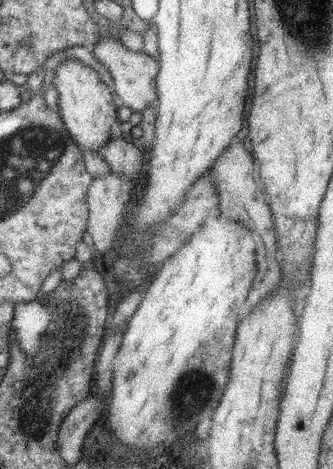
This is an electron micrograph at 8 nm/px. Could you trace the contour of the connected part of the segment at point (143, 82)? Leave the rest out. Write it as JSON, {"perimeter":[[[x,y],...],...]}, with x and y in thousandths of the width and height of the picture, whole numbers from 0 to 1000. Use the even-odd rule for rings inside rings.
{"perimeter":[[[336,77],[300,81],[294,94],[273,100],[282,122],[330,154],[330,179],[348,200],[366,211],[369,226],[399,239],[426,241],[450,222],[468,224],[474,198],[468,196],[468,164],[477,158],[480,136],[453,119],[426,109],[387,107],[363,85]]]}

